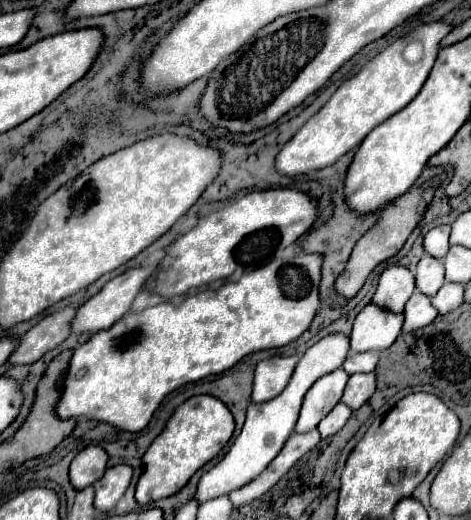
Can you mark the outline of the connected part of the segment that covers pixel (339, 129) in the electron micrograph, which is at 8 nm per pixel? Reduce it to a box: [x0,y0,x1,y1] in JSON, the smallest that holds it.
[275,22,451,178]

